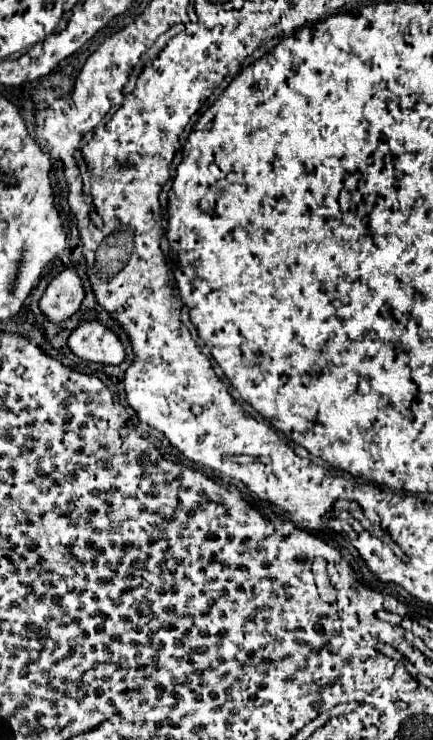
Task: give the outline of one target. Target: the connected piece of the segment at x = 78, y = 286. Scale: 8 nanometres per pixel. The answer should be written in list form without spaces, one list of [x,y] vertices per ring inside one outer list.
[[[68,268],[48,284],[38,302],[38,308],[48,322],[62,324],[78,312],[82,298],[84,298],[82,280],[74,268]]]

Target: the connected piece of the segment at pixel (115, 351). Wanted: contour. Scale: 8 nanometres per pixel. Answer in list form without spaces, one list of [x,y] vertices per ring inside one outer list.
[[[100,322],[80,324],[68,338],[72,354],[86,362],[116,366],[124,360],[124,346],[118,336]]]

